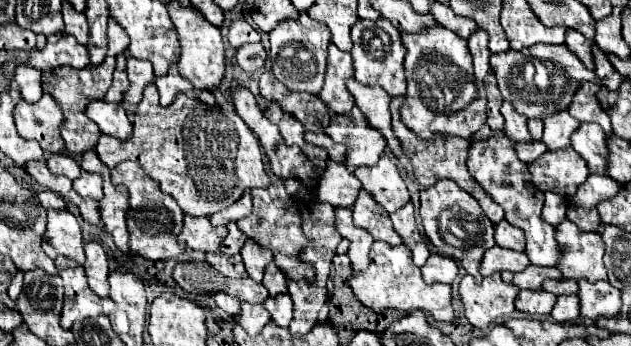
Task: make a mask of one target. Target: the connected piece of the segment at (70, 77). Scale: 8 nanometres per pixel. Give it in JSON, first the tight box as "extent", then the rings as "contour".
{"extent":[43,19,129,153],"contour":[[[109,19],[109,51],[107,57],[101,65],[93,67],[85,67],[85,69],[69,69],[69,67],[61,67],[61,69],[53,69],[43,73],[43,91],[49,93],[55,101],[59,101],[63,113],[65,113],[65,125],[61,125],[61,137],[65,143],[65,151],[67,153],[83,153],[87,149],[93,149],[101,137],[99,127],[89,121],[89,117],[85,117],[85,109],[91,101],[103,99],[109,85],[111,85],[111,77],[113,77],[113,69],[115,69],[115,57],[119,53],[125,53],[129,47],[129,35],[125,33],[125,29],[121,29],[121,25],[117,25],[117,21]]]}

